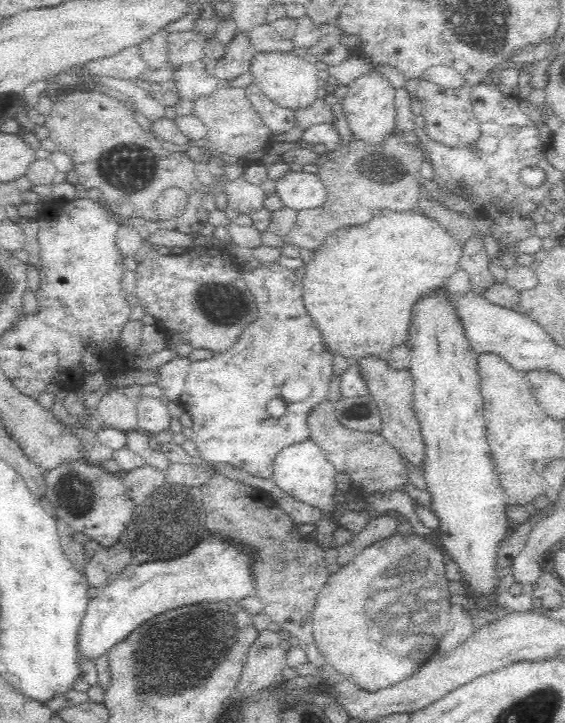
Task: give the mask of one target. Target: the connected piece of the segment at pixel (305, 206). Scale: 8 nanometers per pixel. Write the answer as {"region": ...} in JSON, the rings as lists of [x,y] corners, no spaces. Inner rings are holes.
{"region":[[[288,171],[274,184],[284,207],[299,212],[321,207],[328,200],[328,191],[317,173]]]}

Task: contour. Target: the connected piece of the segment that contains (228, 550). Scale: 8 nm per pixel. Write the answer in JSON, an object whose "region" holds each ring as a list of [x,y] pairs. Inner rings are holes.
{"region":[[[214,535],[178,560],[130,565],[123,571],[117,580],[101,588],[87,606],[79,634],[82,659],[100,657],[136,626],[170,608],[204,601],[237,601],[252,594],[253,579],[246,565],[246,555]]]}

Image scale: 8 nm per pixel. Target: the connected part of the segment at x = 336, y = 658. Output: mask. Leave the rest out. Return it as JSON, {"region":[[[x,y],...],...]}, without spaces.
{"region":[[[398,532],[384,536],[369,544],[352,560],[340,566],[336,574],[331,574],[324,584],[324,588],[318,593],[316,606],[313,608],[313,637],[319,652],[327,660],[327,665],[334,666],[336,670],[345,674],[352,682],[364,690],[380,690],[386,688],[406,676],[410,676],[418,666],[412,662],[412,658],[402,658],[396,652],[388,650],[380,642],[368,640],[368,624],[364,614],[366,604],[366,588],[372,582],[374,576],[378,576],[382,570],[386,570],[388,564],[392,564],[396,558],[408,554],[412,550],[418,550],[426,554],[432,562],[432,568],[442,577],[441,584],[446,586],[446,561],[450,559],[445,549],[438,548],[426,535],[413,533],[403,536]]]}

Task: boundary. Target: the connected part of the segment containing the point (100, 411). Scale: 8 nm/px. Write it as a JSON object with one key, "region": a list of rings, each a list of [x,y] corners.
{"region":[[[111,387],[103,390],[96,414],[102,420],[103,426],[124,432],[138,429],[136,401],[124,395],[119,388]]]}

